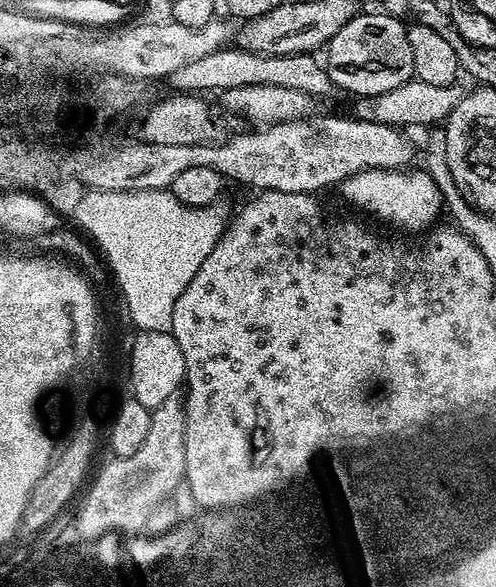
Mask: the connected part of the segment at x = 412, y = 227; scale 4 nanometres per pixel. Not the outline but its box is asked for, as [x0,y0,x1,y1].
[340,169,444,233]

